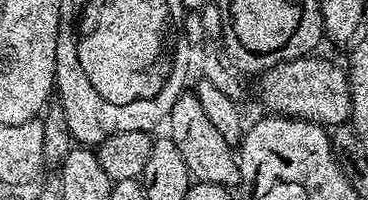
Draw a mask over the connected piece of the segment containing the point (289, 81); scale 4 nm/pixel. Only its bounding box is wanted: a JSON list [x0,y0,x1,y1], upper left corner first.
[256,55,352,127]

